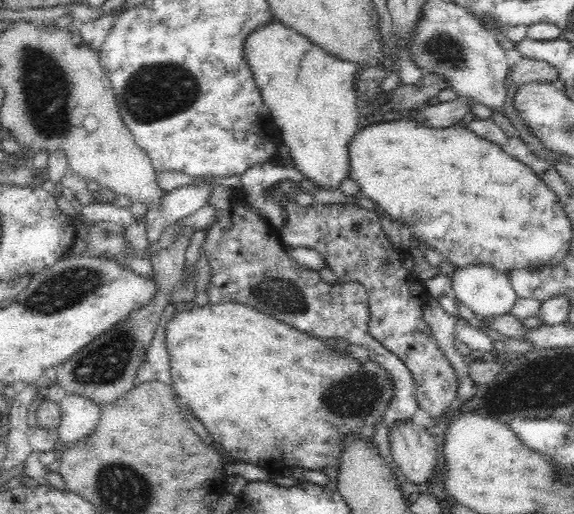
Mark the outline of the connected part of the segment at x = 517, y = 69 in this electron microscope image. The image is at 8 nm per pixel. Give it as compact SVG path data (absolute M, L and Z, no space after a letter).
M523 59L519 63L515 63L510 67L507 79L505 79L505 87L515 88L515 91L528 83L533 82L551 82L557 79L556 70L549 66L545 61L537 59Z

